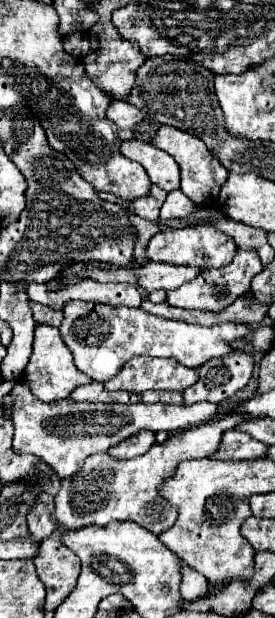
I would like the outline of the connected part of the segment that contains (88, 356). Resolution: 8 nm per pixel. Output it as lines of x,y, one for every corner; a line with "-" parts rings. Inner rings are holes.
72,300
64,306
64,320
60,324
60,334
74,354
76,368
96,382
110,380
130,358
142,354
174,358
188,368
198,368
212,358
226,358
232,354
234,348
230,344
238,338
244,338
248,332
250,326
246,324
226,322
216,326
200,326
152,316
142,308
106,306
82,300

